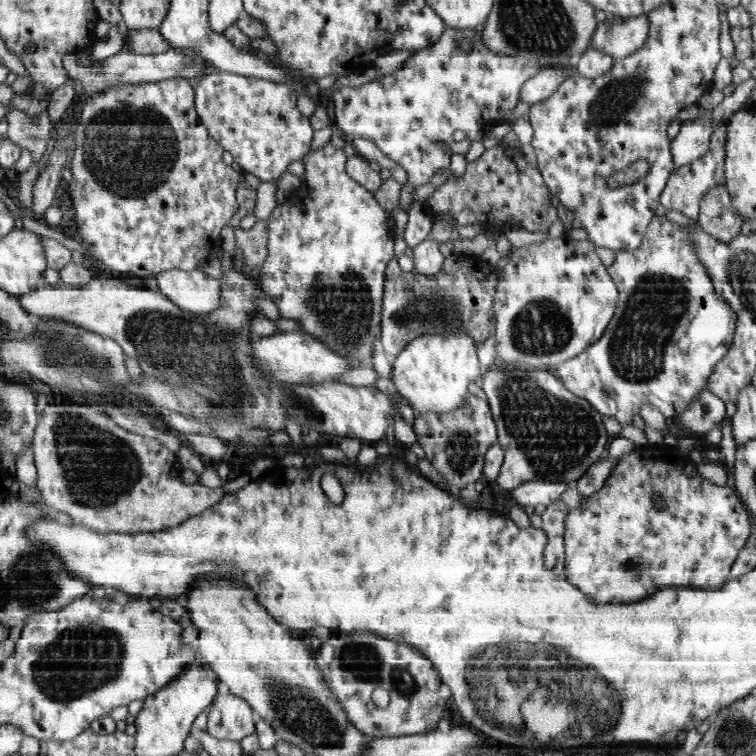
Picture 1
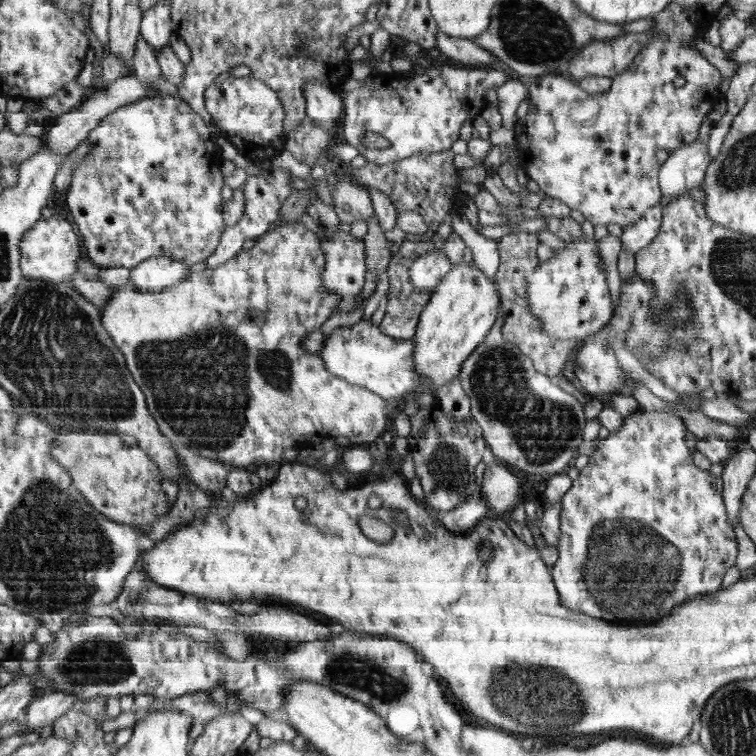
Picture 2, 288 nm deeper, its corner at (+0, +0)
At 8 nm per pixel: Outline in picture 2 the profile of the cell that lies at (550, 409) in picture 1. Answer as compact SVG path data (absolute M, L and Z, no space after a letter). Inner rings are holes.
M493 324L489 336L469 356L459 382L471 398L471 420L483 430L493 460L529 476L561 474L577 458L577 446L583 442L581 434L585 426L581 404L551 384L533 366L529 356L507 342L501 324Z

